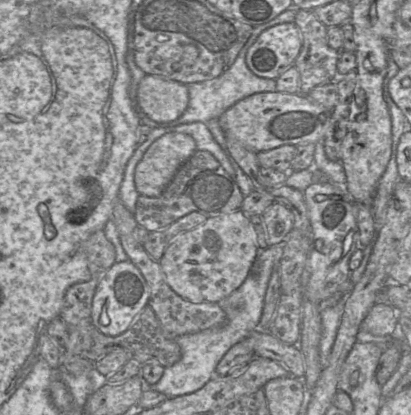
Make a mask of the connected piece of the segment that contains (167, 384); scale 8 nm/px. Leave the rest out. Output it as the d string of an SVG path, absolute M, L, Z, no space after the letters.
M283 243L258 249L254 265L245 281L230 295L217 304L226 314L226 322L220 327L209 328L197 333L178 336L175 341L180 346L181 358L174 365L164 369L161 379L149 386L143 382L143 391L155 390L168 398L193 393L202 388L214 375L219 361L236 343L259 329L265 293L271 274L279 271L283 254Z

